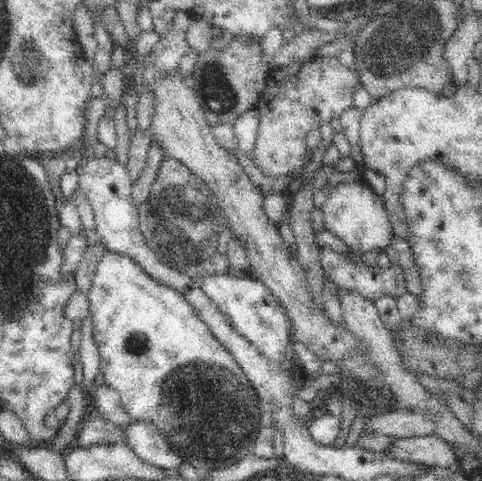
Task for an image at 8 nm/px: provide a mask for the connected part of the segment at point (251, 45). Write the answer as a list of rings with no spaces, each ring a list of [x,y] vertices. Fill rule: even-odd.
[[[249,34],[234,36],[232,42],[222,50],[208,49],[206,53],[200,53],[191,82],[208,124],[212,128],[220,123],[231,127],[236,124],[236,119],[240,118],[242,113],[254,108],[266,89],[272,70],[270,62],[264,59],[261,39],[251,38]]]

